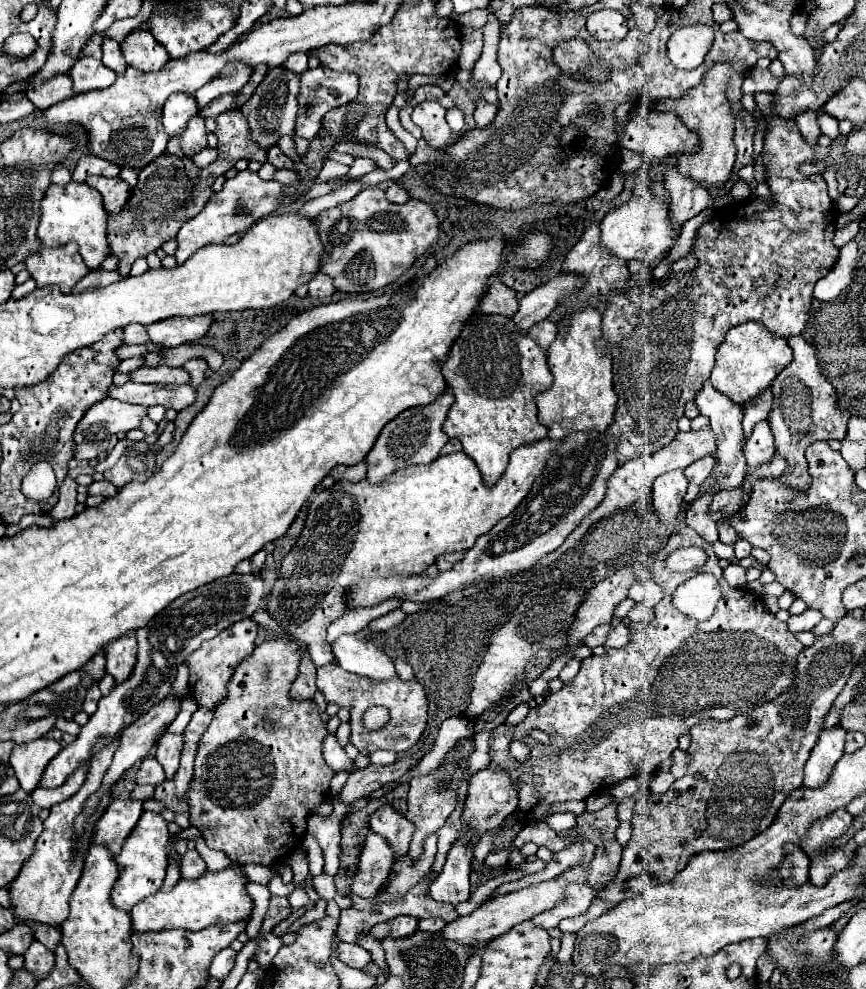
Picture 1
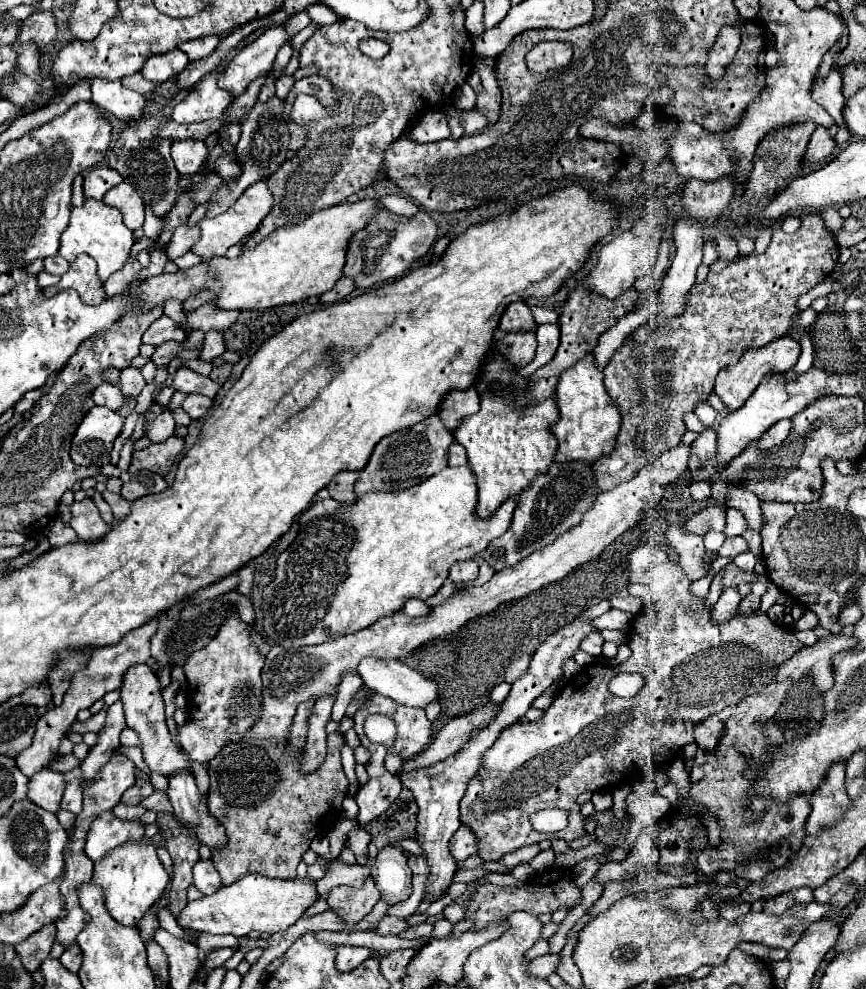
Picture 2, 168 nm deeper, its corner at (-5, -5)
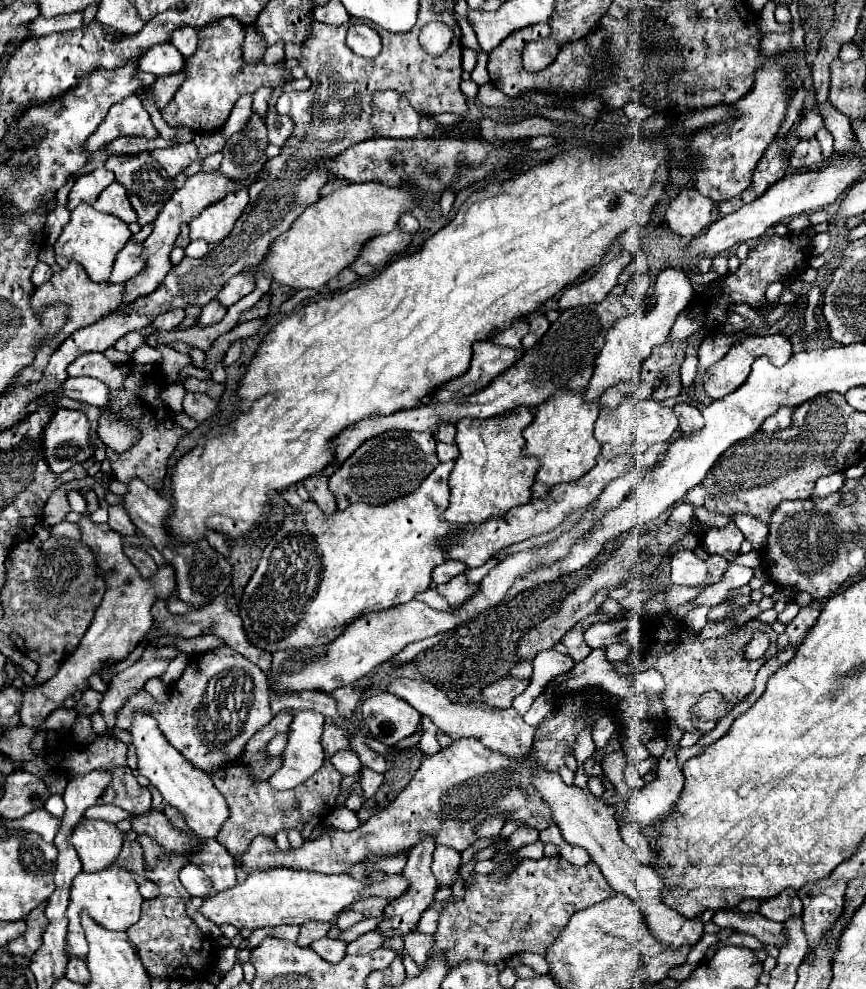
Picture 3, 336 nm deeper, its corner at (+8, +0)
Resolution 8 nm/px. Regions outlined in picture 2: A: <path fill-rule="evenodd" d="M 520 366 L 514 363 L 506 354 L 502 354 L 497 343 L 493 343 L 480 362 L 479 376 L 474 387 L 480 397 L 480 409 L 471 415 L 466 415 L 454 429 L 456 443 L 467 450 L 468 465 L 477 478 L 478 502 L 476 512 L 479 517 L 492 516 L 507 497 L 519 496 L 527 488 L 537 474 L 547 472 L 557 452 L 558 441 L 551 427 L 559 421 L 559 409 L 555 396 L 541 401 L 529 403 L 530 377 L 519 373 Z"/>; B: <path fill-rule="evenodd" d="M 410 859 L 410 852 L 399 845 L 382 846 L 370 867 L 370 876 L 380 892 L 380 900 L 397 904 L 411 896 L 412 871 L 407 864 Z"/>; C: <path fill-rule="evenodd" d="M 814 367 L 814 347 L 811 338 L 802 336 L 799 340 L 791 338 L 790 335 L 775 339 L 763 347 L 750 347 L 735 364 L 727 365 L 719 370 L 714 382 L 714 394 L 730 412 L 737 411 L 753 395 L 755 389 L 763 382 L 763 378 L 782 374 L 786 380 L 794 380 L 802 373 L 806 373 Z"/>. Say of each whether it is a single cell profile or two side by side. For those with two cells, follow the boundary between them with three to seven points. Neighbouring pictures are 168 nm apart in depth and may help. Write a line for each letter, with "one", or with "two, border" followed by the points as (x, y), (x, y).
A: one
B: one
C: two, border (798, 340), (800, 347), (798, 358), (794, 365), (782, 374)

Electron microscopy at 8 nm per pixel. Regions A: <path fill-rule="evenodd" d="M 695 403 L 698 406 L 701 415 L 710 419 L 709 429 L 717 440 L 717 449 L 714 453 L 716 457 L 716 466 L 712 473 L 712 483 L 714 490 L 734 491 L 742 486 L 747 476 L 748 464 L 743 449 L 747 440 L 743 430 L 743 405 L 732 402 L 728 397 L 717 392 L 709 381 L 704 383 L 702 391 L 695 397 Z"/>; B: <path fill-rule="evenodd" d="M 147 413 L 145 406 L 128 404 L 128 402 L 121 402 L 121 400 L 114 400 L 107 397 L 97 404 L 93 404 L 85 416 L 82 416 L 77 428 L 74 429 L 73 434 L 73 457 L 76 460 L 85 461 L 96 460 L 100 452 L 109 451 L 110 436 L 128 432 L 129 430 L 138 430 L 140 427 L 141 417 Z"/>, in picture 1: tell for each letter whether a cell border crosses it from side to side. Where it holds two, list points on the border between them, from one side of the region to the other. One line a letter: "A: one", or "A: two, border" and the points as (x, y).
A: one
B: one

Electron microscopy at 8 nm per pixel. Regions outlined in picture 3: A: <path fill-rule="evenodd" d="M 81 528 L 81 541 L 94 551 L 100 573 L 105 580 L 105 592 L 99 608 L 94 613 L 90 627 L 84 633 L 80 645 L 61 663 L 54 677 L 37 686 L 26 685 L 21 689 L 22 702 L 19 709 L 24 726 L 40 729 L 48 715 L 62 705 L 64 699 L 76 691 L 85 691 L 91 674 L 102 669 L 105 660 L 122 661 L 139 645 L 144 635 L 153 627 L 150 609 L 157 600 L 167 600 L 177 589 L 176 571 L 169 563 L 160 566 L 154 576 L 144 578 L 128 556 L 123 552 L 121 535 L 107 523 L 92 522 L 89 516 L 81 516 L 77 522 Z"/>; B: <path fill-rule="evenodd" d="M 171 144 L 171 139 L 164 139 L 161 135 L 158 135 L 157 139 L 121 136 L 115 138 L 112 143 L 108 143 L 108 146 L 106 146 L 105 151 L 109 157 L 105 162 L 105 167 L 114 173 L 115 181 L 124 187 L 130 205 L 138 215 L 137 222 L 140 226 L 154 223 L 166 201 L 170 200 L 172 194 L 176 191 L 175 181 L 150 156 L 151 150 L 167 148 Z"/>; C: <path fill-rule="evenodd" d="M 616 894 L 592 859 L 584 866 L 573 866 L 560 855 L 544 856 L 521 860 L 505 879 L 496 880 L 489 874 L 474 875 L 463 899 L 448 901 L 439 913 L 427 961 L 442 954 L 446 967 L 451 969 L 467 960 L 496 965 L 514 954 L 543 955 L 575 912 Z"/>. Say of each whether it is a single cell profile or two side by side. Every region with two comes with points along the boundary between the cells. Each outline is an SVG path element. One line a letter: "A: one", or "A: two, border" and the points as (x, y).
A: one
B: two, border (149, 153), (147, 151), (124, 154), (114, 153), (109, 157)
C: one

